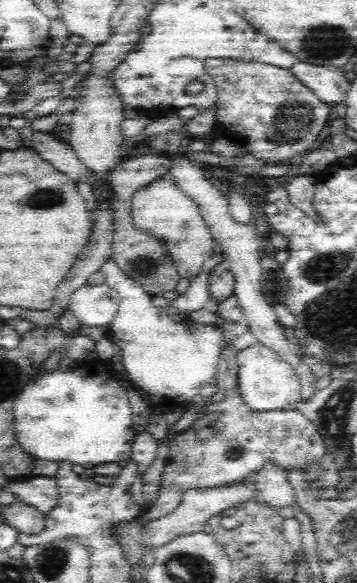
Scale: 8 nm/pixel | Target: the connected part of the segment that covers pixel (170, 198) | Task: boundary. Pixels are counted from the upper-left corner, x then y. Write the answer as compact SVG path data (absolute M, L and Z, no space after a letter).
M169 172L136 192L132 200L131 216L135 228L148 232L165 243L166 252L175 263L177 274L181 278L190 281L194 279L202 270L204 262L216 254L215 241L206 220L200 215L198 205L184 195Z

